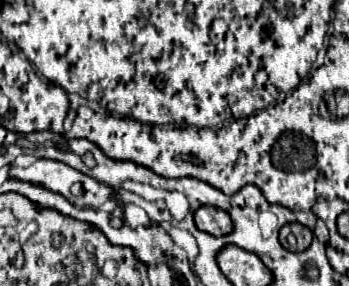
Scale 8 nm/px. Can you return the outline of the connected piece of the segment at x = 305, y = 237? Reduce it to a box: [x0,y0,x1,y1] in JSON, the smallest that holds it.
[279,222,313,252]

